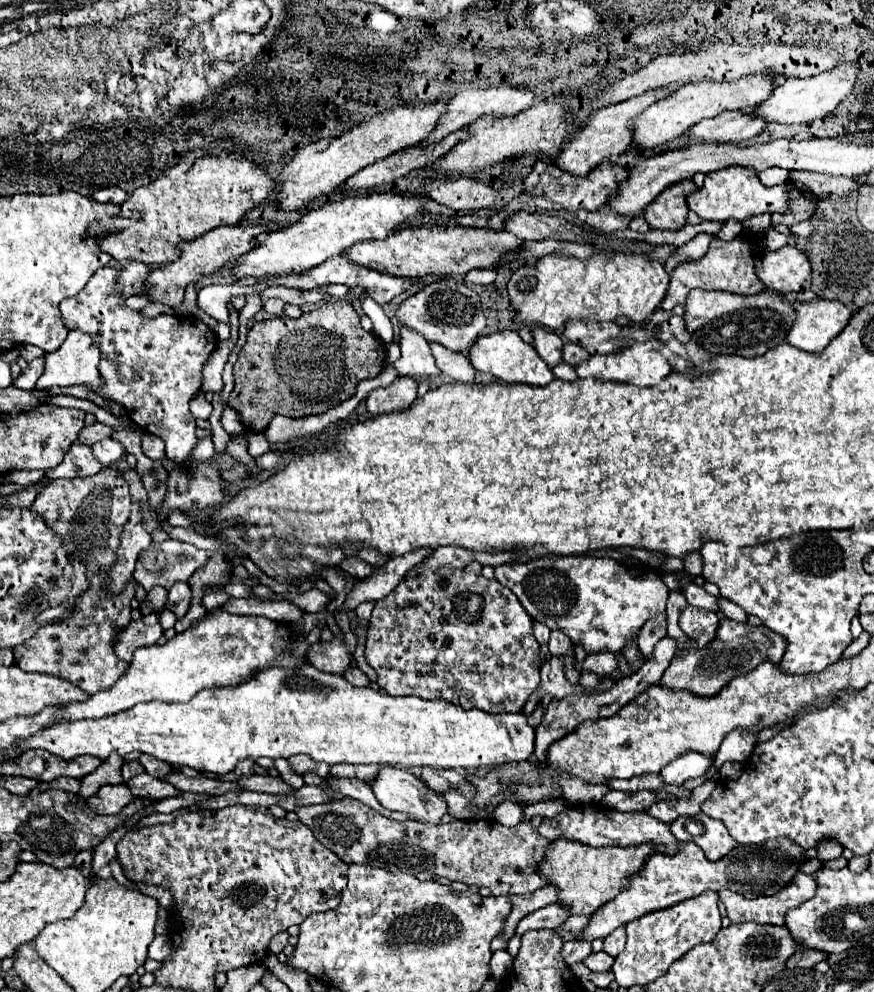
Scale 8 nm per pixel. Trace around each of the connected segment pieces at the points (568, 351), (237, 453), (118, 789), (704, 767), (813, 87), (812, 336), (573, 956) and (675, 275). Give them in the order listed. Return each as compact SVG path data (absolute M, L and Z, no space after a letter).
M568 342L568 344L564 346L564 362L576 366L576 362L584 362L584 360L588 360L588 358L590 358L590 354L588 354L580 344Z
M232 434L230 442L226 444L226 452L228 452L234 460L238 460L238 462L250 466L254 476L260 472L260 470L256 468L256 464L254 464L254 458L248 454L248 440L246 440L244 434Z
M126 784L116 786L102 786L100 792L92 798L88 798L86 808L88 814L120 814L124 806L128 806L134 800L130 788Z
M688 750L688 752L682 752L668 766L664 766L664 770L660 774L662 774L666 784L682 786L682 782L688 780L688 778L704 776L712 768L712 762L714 762L712 756L704 756L700 752Z
M840 64L828 72L810 78L788 78L782 86L776 86L772 96L756 106L754 118L762 118L766 124L808 124L816 118L828 116L854 88L858 68L854 64Z
M812 300L812 302L794 302L796 322L788 332L788 344L806 352L822 352L832 338L836 338L852 318L840 302L830 300Z
M570 940L570 942L564 942L564 948L562 948L562 958L564 962L570 966L570 964L576 964L576 962L582 962L586 956L592 954L592 946L590 942L576 942L576 940Z
M738 236L732 242L724 242L724 240L712 242L704 258L694 260L694 262L684 262L672 272L670 288L668 288L668 294L662 300L660 308L670 312L676 304L684 304L688 298L688 292L694 288L724 290L724 292L732 292L732 294L758 294L760 290L764 290L764 286L762 286L762 282L758 282L758 278L754 274L754 248L756 246L750 236L748 236L748 240Z

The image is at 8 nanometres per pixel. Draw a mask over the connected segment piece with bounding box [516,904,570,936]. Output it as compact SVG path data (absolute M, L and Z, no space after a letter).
M552 904L552 906L540 908L540 910L536 910L520 920L516 934L522 936L528 930L556 930L568 916L570 914L568 914L568 910L564 910L564 906Z

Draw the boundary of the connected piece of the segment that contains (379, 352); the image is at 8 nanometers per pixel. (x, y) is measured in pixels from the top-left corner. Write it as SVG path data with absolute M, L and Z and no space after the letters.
M332 298L296 320L280 316L256 322L250 328L246 344L238 354L238 362L234 364L234 390L230 394L228 406L240 414L240 420L248 432L262 432L276 414L304 418L338 406L340 402L354 396L360 380L376 378L384 364L386 344L360 326L360 318L348 300Z

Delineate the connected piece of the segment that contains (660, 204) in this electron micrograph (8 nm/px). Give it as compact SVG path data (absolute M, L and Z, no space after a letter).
M684 182L666 188L644 212L644 218L650 224L650 228L660 230L680 230L686 224L686 216L688 206L686 206Z

